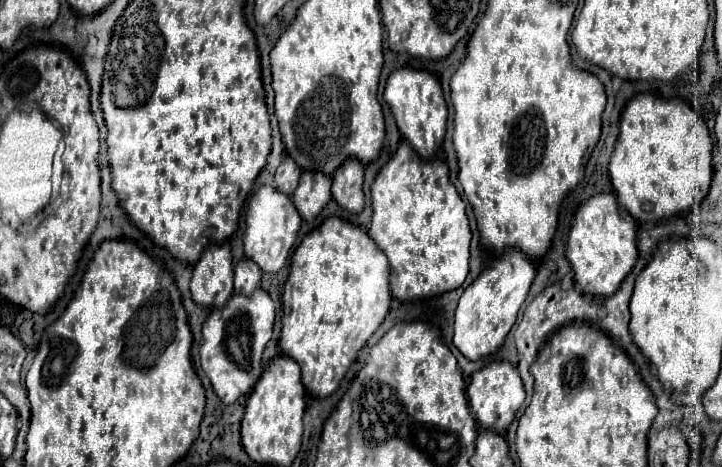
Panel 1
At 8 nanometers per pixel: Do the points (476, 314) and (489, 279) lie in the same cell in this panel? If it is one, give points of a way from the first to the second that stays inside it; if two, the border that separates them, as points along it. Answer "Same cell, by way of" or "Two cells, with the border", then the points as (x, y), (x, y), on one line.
Same cell, by way of (468, 308)

